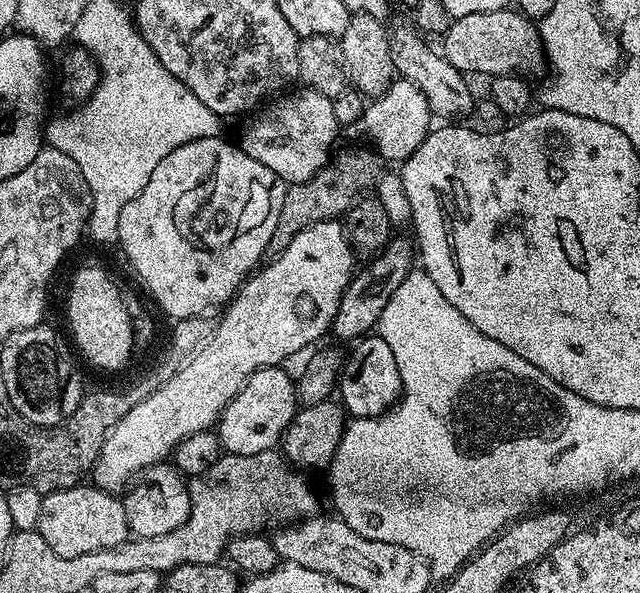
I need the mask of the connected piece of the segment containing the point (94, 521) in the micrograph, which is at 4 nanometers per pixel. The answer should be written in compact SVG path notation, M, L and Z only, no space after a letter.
M79 484L43 493L37 531L44 536L44 544L48 544L56 556L65 558L116 548L127 542L132 534L123 499L106 490L99 490L93 484Z

